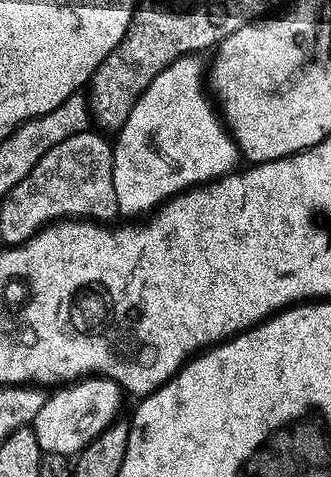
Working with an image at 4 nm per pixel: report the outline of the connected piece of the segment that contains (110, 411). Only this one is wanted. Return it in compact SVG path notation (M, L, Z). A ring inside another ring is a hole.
M88 377L81 382L55 389L47 397L40 416L36 416L32 429L43 454L59 454L73 459L81 454L92 440L99 438L108 428L119 421L124 391L107 378Z

